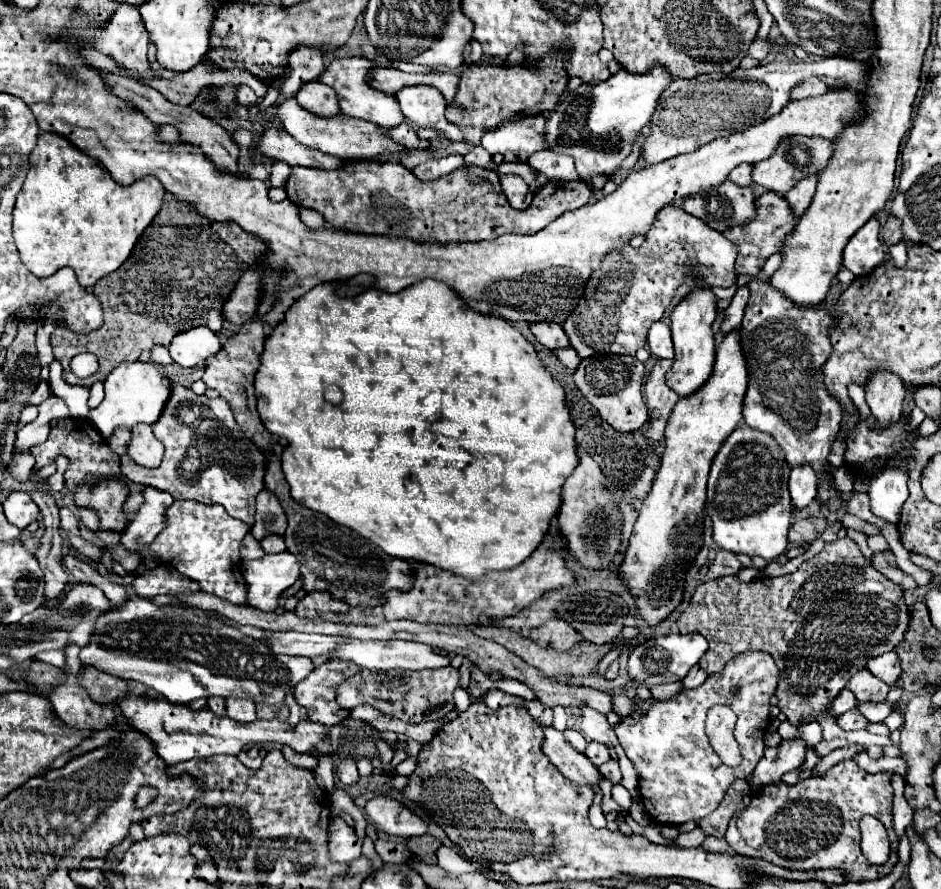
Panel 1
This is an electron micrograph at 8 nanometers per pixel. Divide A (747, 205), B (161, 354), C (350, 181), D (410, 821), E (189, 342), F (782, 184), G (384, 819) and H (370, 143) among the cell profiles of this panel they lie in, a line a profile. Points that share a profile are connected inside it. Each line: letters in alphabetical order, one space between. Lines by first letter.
A
B
C
D G
E
F
H

